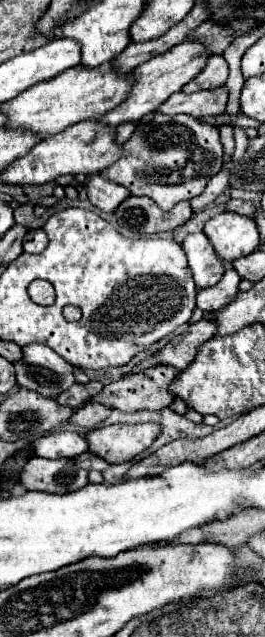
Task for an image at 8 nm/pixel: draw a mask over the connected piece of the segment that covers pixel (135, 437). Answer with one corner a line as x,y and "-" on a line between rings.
108,424
86,434
90,452
102,456
110,464
128,462
142,454
162,432
160,424

